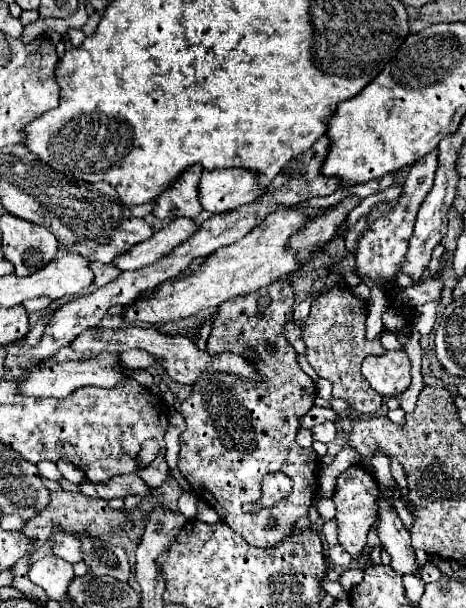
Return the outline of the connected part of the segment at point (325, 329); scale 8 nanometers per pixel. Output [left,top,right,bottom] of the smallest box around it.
[302,287,384,413]

